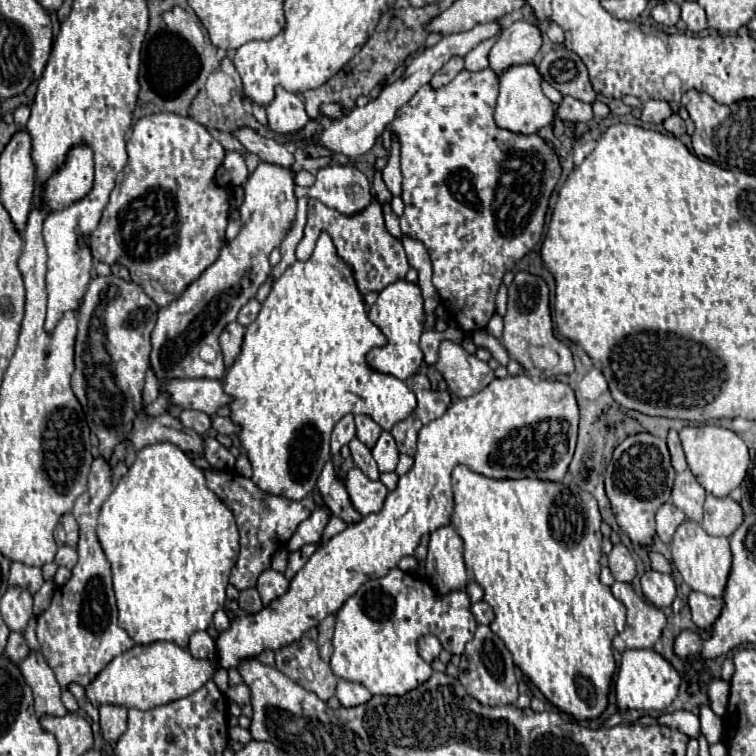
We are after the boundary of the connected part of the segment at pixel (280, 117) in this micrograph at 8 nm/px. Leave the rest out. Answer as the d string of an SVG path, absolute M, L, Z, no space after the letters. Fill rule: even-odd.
M283 87L275 89L273 101L267 105L267 119L269 127L281 135L295 133L303 129L309 121L301 97L291 91L285 91Z

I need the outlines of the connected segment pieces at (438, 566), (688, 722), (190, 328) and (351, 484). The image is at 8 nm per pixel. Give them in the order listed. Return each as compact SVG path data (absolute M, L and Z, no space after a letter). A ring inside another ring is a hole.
M453 525L439 527L431 533L425 569L429 583L437 593L465 587L467 569L463 561L463 541Z
M673 711L673 713L663 713L659 717L643 715L635 723L637 725L663 725L663 727L671 727L671 729L677 729L677 731L685 733L690 738L698 738L699 733L701 733L701 721L691 711Z
M259 163L241 187L243 203L239 207L239 235L221 249L219 259L207 267L207 271L195 279L179 299L159 311L157 325L151 333L151 369L159 383L189 377L223 379L225 365L219 349L219 335L229 321L237 319L239 309L253 299L257 289L269 279L269 255L273 249L281 247L287 231L293 227L297 197L291 169L273 163ZM203 345L209 345L217 351L217 359L213 363L207 363L199 357L199 349Z
M353 467L343 475L343 483L347 487L347 493L351 497L353 507L365 517L369 513L377 513L383 507L383 501L387 497L387 487L381 481L371 481L363 475L361 469Z

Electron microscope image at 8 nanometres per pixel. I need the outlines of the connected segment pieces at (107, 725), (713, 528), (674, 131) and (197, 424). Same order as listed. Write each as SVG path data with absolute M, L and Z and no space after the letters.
M101 705L99 707L101 733L109 743L115 743L127 729L127 707Z
M707 495L705 517L701 523L707 533L731 537L741 523L743 523L743 511L739 503L735 503L729 497L719 499L715 495Z
M671 115L671 117L667 117L665 123L663 123L663 127L665 127L671 135L675 135L675 137L685 135L685 121L683 121L679 115Z
M189 409L189 411L181 411L181 423L185 425L185 427L191 427L193 431L197 431L197 433L201 433L201 435L205 435L205 433L209 433L211 431L211 417L207 415L207 413L201 413L201 411L193 411L193 409Z

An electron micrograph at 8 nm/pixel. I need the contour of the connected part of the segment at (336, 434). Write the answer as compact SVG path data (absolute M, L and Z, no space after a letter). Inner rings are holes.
M345 415L331 433L331 455L337 455L343 445L347 445L355 437L355 425L353 415Z

